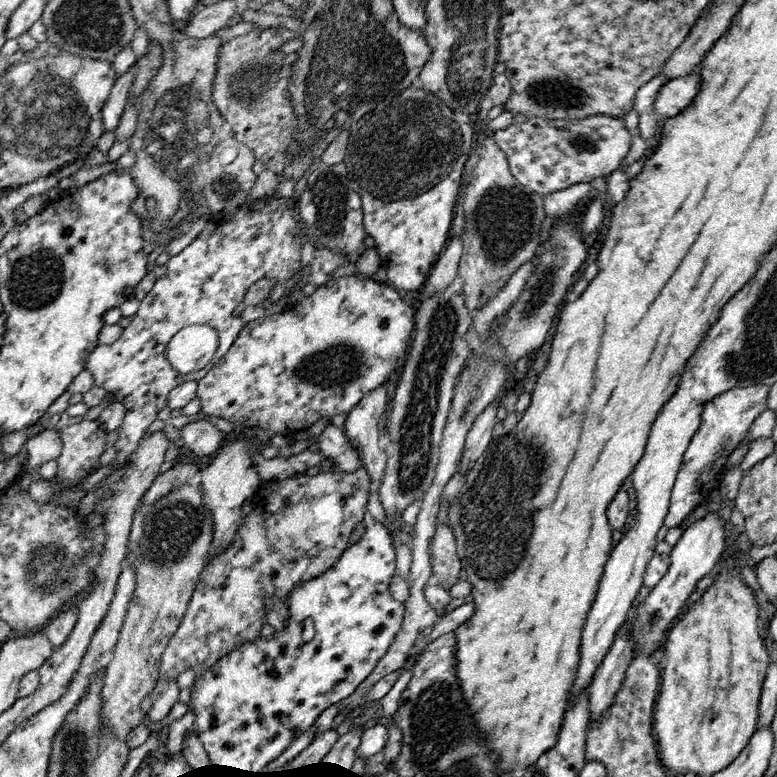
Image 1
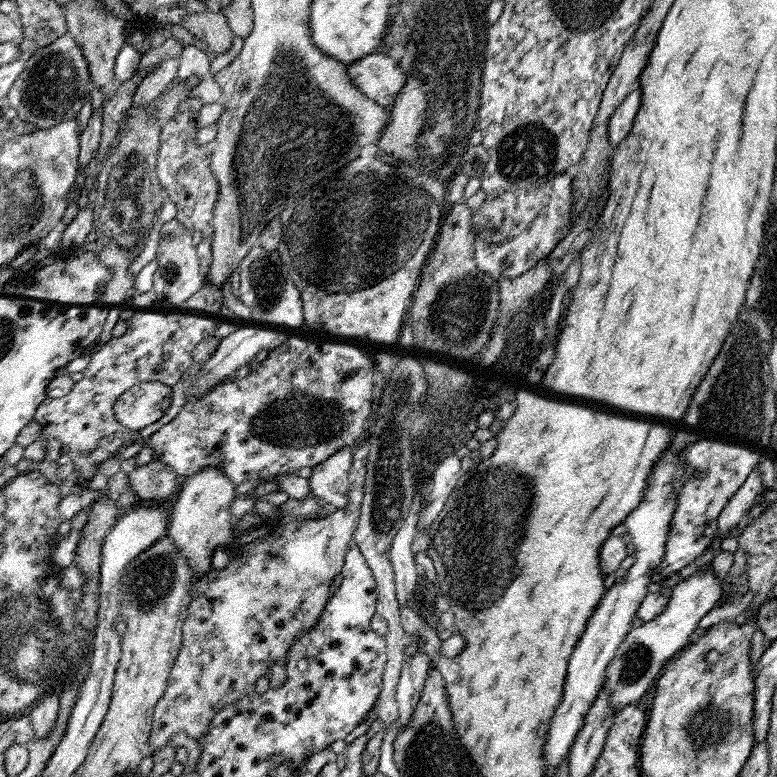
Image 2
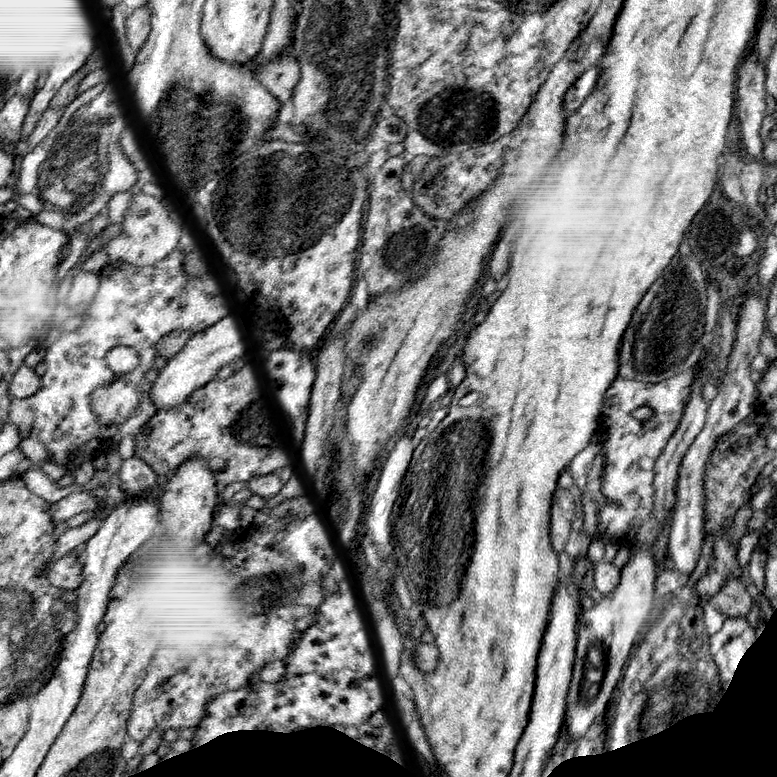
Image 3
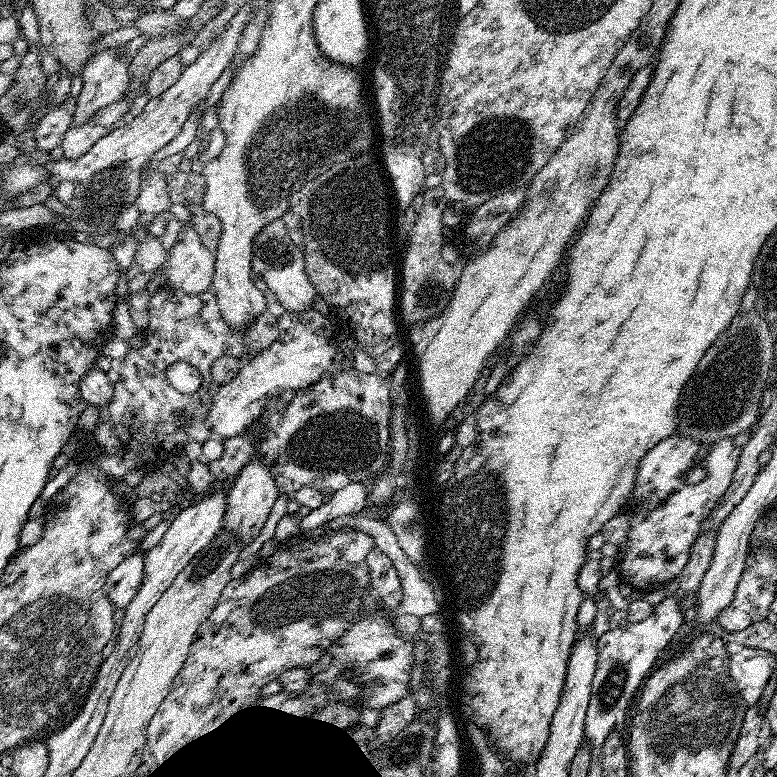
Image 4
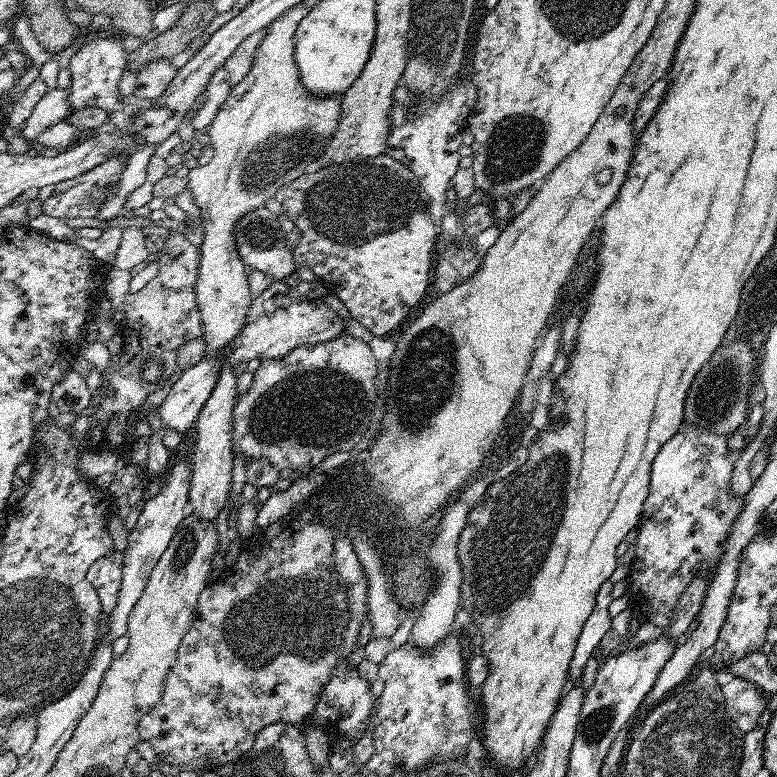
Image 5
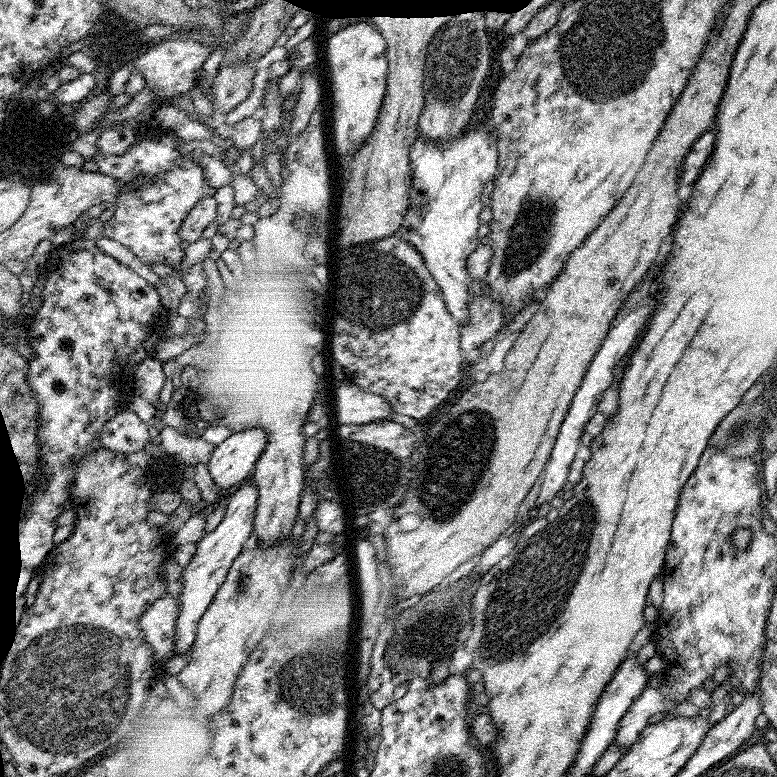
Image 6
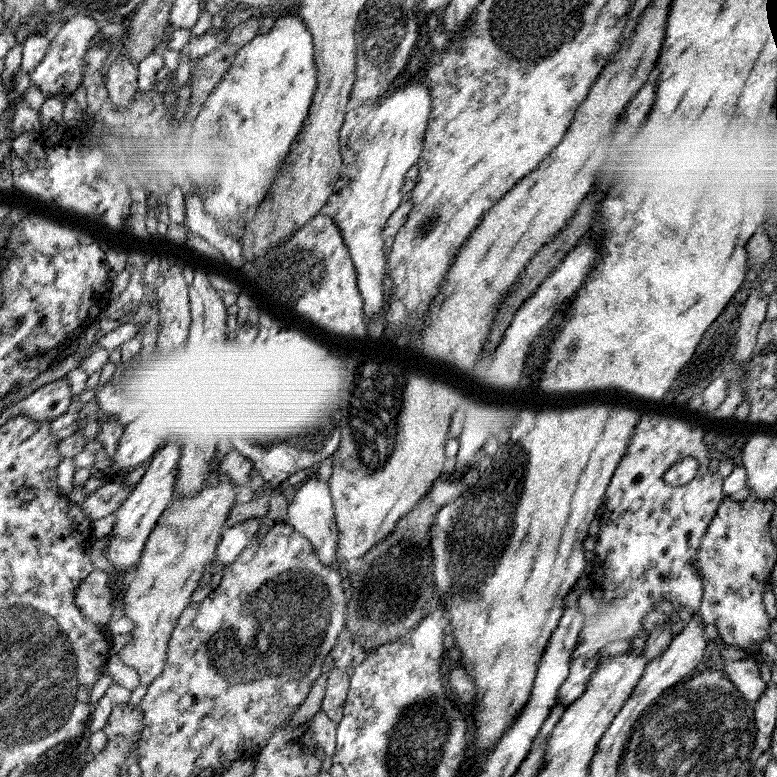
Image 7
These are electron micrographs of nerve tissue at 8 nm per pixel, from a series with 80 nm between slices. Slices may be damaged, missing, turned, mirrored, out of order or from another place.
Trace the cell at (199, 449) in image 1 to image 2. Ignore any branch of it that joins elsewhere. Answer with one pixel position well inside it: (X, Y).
(155, 483)

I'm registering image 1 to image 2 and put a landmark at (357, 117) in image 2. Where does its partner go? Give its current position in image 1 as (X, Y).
(401, 49)

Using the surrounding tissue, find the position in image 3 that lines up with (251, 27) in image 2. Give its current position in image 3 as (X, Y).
(146, 31)

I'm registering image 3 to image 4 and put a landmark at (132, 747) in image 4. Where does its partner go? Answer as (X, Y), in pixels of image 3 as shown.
(116, 718)

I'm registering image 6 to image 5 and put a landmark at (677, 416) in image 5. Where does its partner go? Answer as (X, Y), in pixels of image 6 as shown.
(698, 453)

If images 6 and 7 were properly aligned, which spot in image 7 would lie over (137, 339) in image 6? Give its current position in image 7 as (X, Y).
(90, 305)

